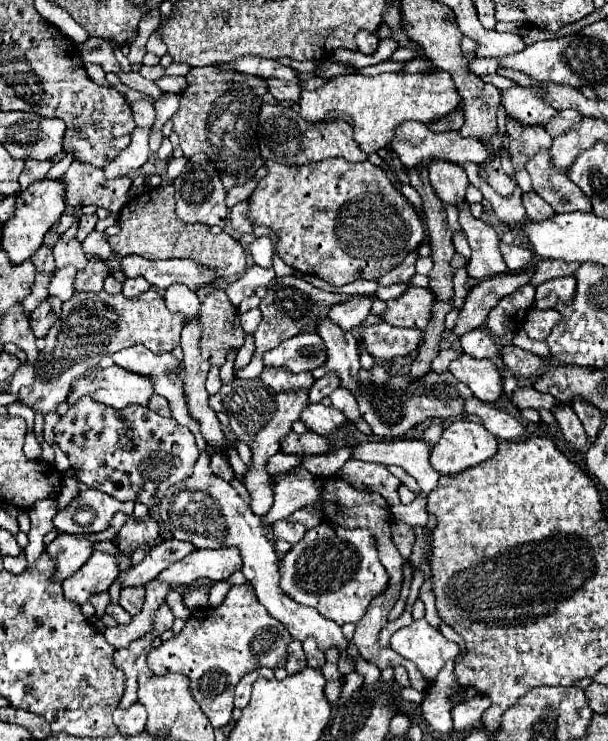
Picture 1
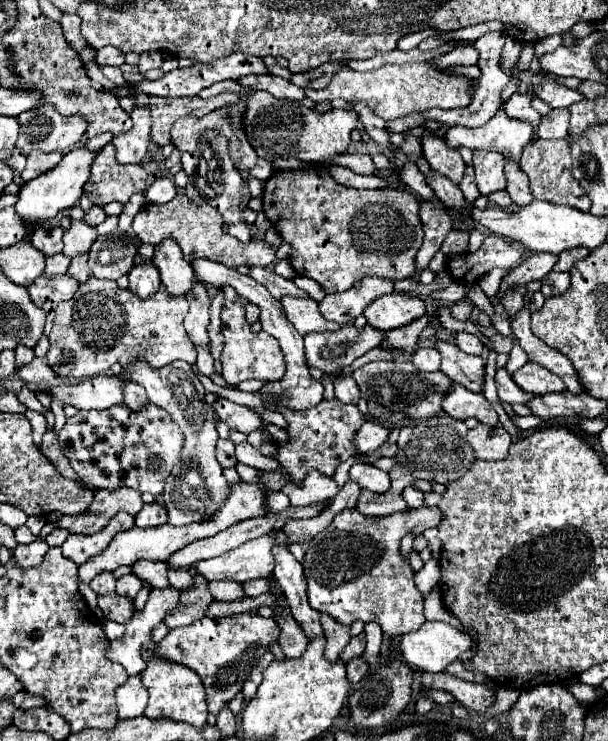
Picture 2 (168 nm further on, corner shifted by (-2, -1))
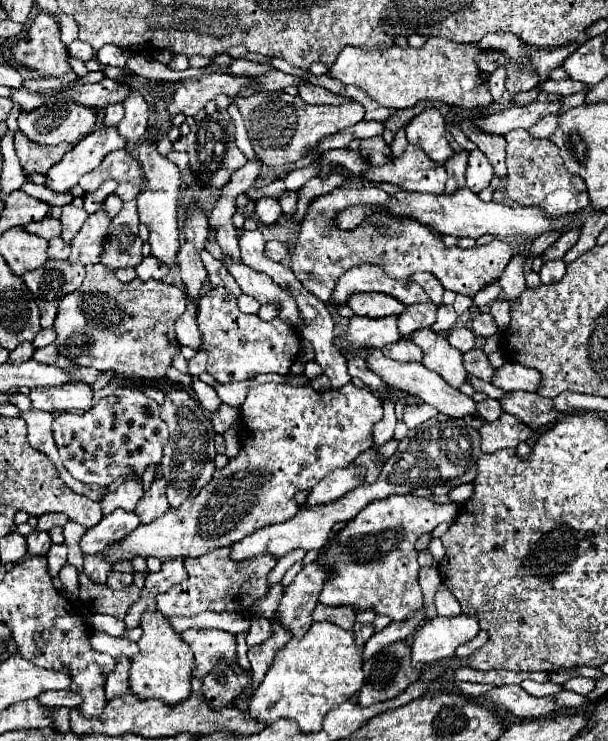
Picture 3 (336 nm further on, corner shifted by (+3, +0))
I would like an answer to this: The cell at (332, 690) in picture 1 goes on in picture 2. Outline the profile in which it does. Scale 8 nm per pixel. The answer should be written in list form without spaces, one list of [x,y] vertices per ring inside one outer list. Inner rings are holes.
[[[357,656],[357,658],[353,658],[353,662],[347,664],[347,678],[351,684],[357,684],[367,672],[369,672],[369,666],[363,660],[363,656]]]

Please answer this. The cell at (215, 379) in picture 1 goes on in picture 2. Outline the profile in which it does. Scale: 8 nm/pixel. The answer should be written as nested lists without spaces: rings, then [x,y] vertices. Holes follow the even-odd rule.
[[[197,348],[197,362],[195,364],[205,376],[213,374],[213,356],[207,348]]]

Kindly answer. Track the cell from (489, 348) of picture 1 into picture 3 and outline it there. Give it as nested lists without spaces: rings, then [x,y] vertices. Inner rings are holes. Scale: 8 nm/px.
[[[460,327],[460,329],[450,331],[448,341],[450,341],[450,345],[456,347],[458,351],[466,353],[466,351],[470,351],[470,349],[474,347],[474,333],[472,333],[470,329],[466,329],[466,327]]]

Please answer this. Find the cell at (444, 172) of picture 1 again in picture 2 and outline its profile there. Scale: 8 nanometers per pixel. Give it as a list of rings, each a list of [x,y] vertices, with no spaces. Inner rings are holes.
[[[425,132],[421,136],[421,148],[423,148],[423,158],[429,162],[433,170],[451,178],[453,184],[461,182],[465,172],[465,162],[457,150],[453,150],[451,146],[445,146],[443,138]]]

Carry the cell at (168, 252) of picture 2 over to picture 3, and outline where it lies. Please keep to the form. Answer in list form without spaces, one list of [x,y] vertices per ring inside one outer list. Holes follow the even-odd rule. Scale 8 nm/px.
[[[154,133],[148,141],[144,141],[138,147],[138,159],[140,165],[144,169],[144,189],[138,195],[138,213],[140,213],[140,221],[148,227],[150,231],[150,251],[152,255],[164,263],[166,267],[174,267],[176,265],[176,257],[180,251],[180,229],[178,229],[178,191],[182,185],[182,177],[180,177],[180,169],[170,163],[166,157],[158,155],[156,151],[156,141],[154,141]]]

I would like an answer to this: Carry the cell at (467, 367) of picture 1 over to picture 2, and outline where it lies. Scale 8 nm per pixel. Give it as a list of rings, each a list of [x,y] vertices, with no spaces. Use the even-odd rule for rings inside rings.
[[[435,340],[435,348],[441,354],[441,372],[445,372],[453,382],[465,386],[471,392],[483,390],[485,362],[481,356],[469,356],[461,352],[455,344],[445,340]]]

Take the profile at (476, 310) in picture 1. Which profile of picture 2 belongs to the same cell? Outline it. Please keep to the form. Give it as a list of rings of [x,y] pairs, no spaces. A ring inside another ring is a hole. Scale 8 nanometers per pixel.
[[[535,252],[531,254],[525,262],[521,262],[515,270],[509,272],[509,276],[503,278],[503,284],[501,284],[501,290],[499,290],[499,298],[511,288],[511,286],[523,286],[525,282],[531,282],[531,280],[541,280],[543,276],[547,276],[555,262],[559,260],[557,254],[545,254],[545,252]]]

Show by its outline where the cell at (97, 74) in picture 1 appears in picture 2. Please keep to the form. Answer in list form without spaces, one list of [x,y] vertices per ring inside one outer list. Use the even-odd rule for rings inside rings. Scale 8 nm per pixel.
[[[101,48],[97,52],[97,62],[99,64],[109,64],[109,66],[121,66],[125,62],[125,54],[117,48]]]

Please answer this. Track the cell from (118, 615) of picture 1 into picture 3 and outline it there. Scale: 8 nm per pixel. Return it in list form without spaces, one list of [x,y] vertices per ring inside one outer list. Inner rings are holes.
[[[80,573],[80,599],[94,611],[102,615],[112,615],[116,619],[124,619],[130,605],[138,601],[140,589],[136,585],[130,585],[122,591],[112,591],[106,585],[96,585],[90,581],[84,573]]]

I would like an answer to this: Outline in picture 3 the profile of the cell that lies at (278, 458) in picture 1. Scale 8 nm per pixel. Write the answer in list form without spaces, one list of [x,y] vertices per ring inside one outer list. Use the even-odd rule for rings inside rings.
[[[222,403],[220,405],[220,409],[212,415],[212,423],[214,423],[214,429],[216,429],[216,433],[224,433],[224,431],[228,431],[228,428],[231,427],[232,423],[235,423],[239,419],[239,412],[235,410],[237,408],[232,407],[230,405],[226,405],[226,403]]]

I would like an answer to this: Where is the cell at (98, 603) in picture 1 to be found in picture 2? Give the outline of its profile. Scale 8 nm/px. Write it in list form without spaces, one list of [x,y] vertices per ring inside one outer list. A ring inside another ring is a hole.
[[[101,572],[97,574],[97,578],[89,582],[89,586],[93,588],[95,594],[111,594],[115,592],[115,576],[113,572]]]

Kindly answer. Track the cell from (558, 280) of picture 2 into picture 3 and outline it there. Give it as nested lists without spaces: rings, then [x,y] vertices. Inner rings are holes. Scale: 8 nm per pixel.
[[[550,261],[550,263],[544,263],[542,269],[540,269],[540,279],[544,285],[550,285],[550,283],[556,283],[564,277],[566,273],[566,263],[564,261]]]

